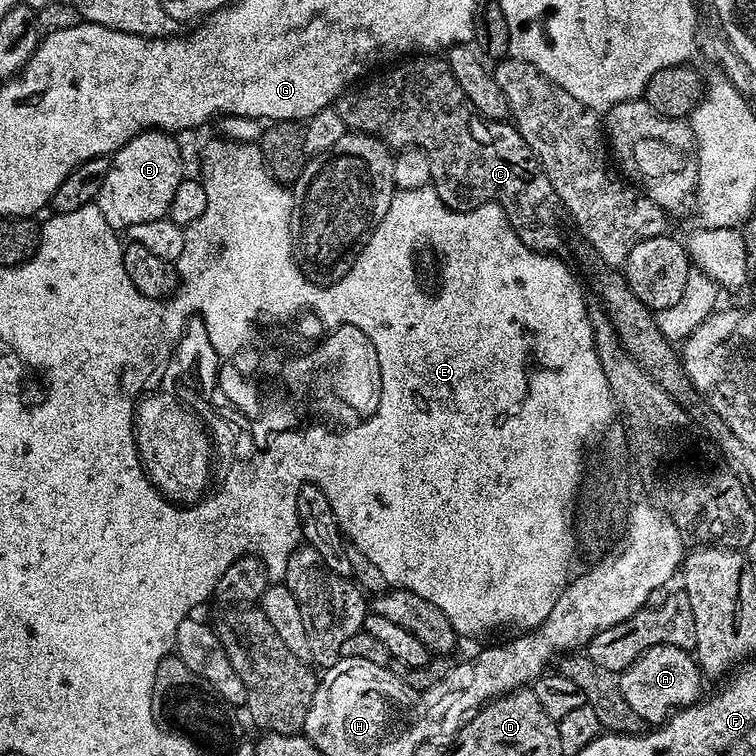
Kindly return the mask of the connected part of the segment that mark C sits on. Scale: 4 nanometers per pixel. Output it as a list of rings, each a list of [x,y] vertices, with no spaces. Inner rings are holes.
[[[420,54],[405,59],[401,64],[404,64],[401,68],[366,85],[361,92],[349,91],[336,101],[334,108],[340,111],[340,120],[345,124],[343,127],[376,136],[393,150],[419,149],[429,159],[431,187],[436,189],[445,206],[456,212],[469,212],[483,204],[499,204],[526,247],[545,254],[559,253],[564,244],[564,228],[560,225],[561,202],[554,186],[550,186],[544,167],[530,146],[526,146],[516,125],[502,120],[485,120],[482,114],[478,114],[478,110],[474,110],[474,102],[466,98],[462,86],[458,86],[454,74],[450,74],[447,59],[436,54]]]

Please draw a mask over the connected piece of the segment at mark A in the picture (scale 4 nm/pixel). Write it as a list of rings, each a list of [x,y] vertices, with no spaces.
[[[654,646],[635,660],[629,668],[619,673],[622,698],[630,702],[634,714],[638,714],[652,726],[660,726],[681,708],[691,708],[701,699],[702,673],[692,652],[684,652],[674,646]]]

